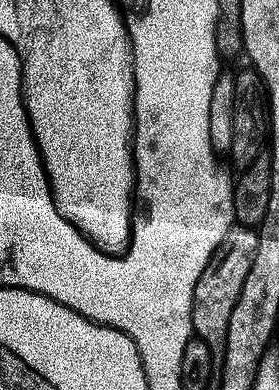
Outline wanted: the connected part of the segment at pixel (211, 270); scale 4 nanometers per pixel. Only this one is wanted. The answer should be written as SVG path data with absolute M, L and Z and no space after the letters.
M235 227L226 236L218 256L210 260L204 271L194 296L194 332L197 340L208 343L215 359L226 356L228 326L232 324L232 311L244 295L244 283L252 272L252 263L256 263L256 247L260 247L258 229L254 227Z

